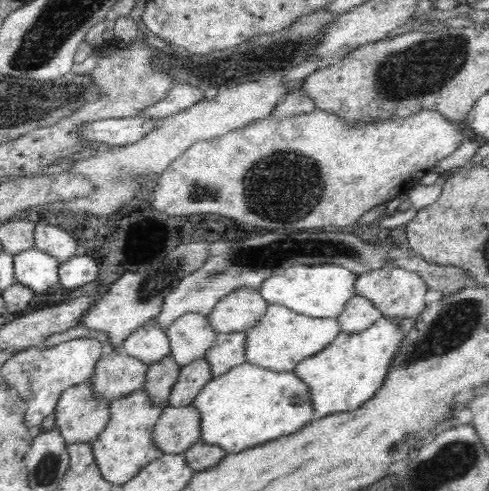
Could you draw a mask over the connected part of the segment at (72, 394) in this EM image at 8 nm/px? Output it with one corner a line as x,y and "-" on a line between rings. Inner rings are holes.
93,378
65,389
61,393
54,410
54,426
59,429
64,441
68,444
88,442
92,437
99,436
104,431
102,427
92,427
92,425
100,425
100,421
104,421
104,405
100,405
100,401
107,401
107,398
96,397

